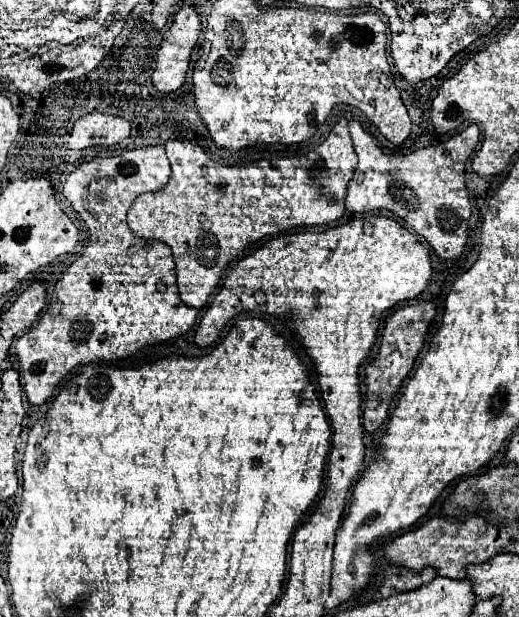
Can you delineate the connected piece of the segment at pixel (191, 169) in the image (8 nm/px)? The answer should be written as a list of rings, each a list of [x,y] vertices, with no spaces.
[[[341,119],[329,137],[325,147],[321,145],[321,157],[309,153],[305,157],[273,158],[243,167],[225,167],[209,159],[209,155],[191,141],[167,141],[167,157],[171,161],[171,181],[167,187],[145,193],[135,199],[127,213],[129,229],[141,239],[155,239],[171,247],[177,265],[177,285],[181,301],[193,309],[207,305],[211,293],[219,287],[225,267],[237,259],[245,249],[253,247],[267,235],[281,233],[293,227],[309,225],[333,225],[345,215],[347,185],[357,169],[357,155],[347,129],[347,119]]]

